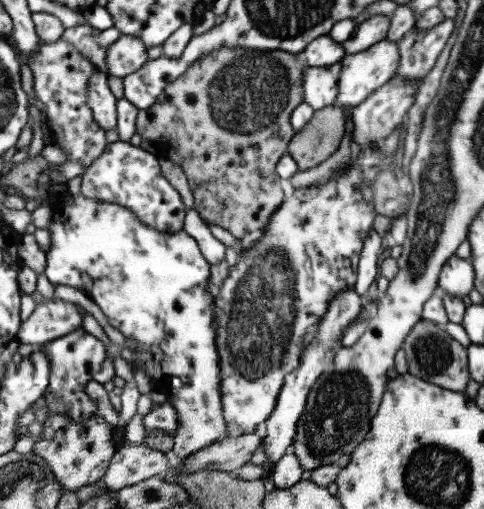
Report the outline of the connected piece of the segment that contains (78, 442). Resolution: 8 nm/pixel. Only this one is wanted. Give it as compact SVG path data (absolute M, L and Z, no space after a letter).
M94 378L87 384L87 393L98 405L96 414L85 424L61 415L49 412L49 417L43 426L43 437L35 442L33 452L43 456L57 476L63 490L76 492L82 486L98 483L107 474L114 455L124 446L125 428L122 425L120 412L114 410L108 392L100 378Z

